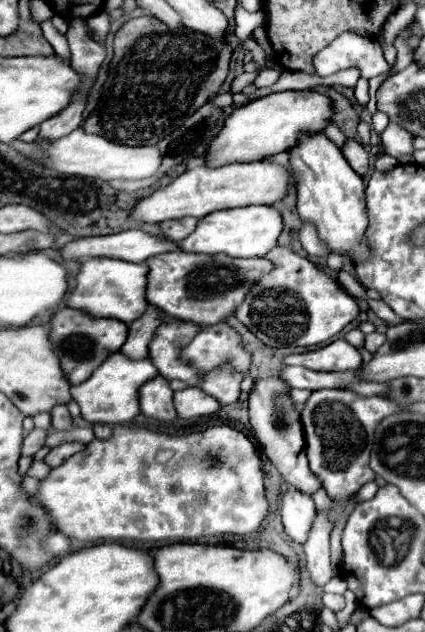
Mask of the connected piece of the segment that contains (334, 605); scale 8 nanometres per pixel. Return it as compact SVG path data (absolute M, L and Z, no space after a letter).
M324 594L323 605L333 612L339 612L345 606L345 598L337 594Z

